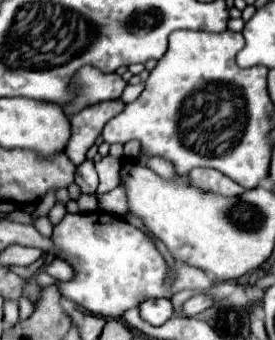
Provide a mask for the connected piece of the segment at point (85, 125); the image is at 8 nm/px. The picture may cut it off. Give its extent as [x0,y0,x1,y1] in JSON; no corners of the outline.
[64,100,124,166]

